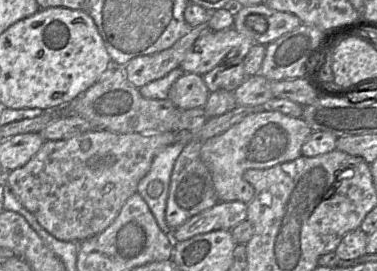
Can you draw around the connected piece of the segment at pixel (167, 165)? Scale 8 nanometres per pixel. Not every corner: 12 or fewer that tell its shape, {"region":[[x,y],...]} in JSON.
{"region":[[186,144],[160,151],[137,193],[170,235],[166,202],[174,164]]}

